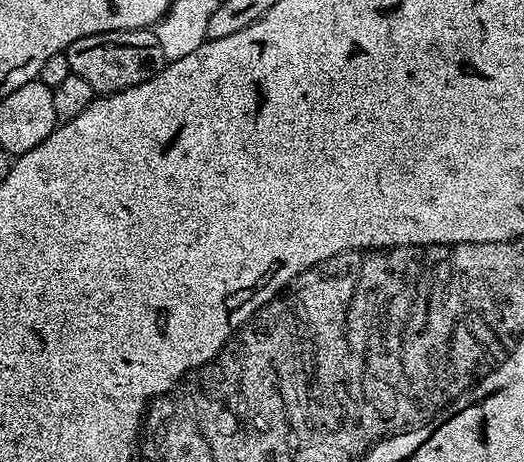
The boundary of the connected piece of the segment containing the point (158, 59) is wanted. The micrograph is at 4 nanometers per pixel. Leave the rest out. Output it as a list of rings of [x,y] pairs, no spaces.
[[[155,30],[111,31],[87,35],[74,41],[66,52],[73,75],[92,86],[100,95],[113,95],[115,91],[125,91],[134,85],[142,85],[150,77],[158,74],[165,65],[162,45],[158,45]]]

